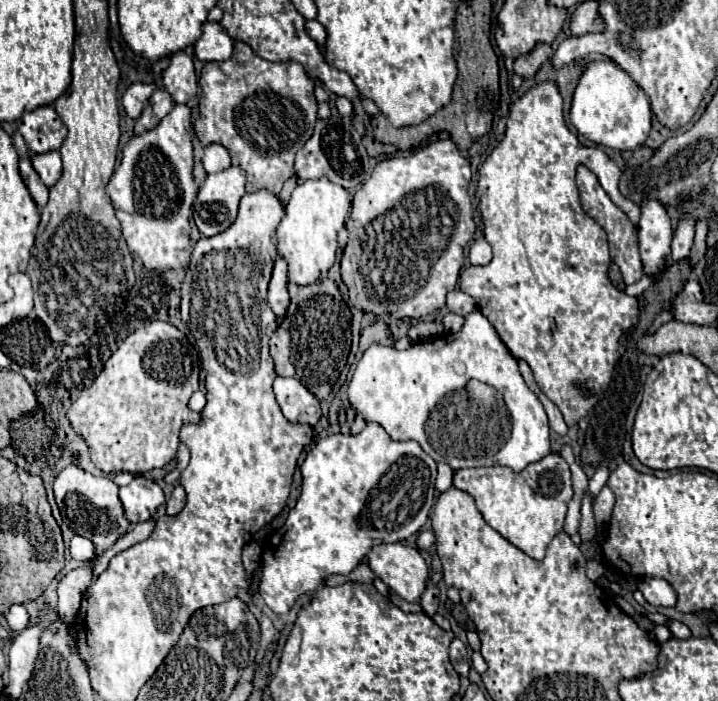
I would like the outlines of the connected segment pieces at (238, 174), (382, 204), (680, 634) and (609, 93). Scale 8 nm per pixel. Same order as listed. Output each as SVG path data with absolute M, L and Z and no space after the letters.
M235 166L207 176L193 204L193 220L201 234L221 234L235 222L245 182L245 172Z
M437 140L405 158L385 158L371 178L355 192L347 222L349 242L341 256L341 278L349 290L349 300L373 316L423 318L441 306L459 280L463 250L473 240L475 222L469 198L471 164L461 156L453 140Z
M667 620L665 626L669 628L669 632L671 632L673 638L679 638L679 640L687 640L687 638L691 638L689 628L687 628L683 622L679 622L679 620Z
M611 60L589 62L583 76L577 82L569 118L571 124L577 128L577 132L595 144L621 152L637 150L649 138L649 130L651 130L649 96L615 62Z

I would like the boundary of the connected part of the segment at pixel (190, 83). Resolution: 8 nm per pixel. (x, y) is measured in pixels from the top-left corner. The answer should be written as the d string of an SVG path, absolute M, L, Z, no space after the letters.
M185 52L171 56L171 66L163 72L161 88L169 92L173 106L189 104L197 94L197 76L193 68L193 58Z

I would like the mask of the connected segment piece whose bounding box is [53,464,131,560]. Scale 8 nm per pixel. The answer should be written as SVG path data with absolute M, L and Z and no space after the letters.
M71 464L67 466L53 482L53 492L57 498L57 506L61 510L63 522L79 536L85 536L95 546L95 560L111 548L131 526L131 522L125 518L123 504L117 496L119 488L111 478L105 476L93 476L79 466Z

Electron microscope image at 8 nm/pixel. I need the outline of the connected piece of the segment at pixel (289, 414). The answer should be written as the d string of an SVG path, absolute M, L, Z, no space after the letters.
M275 378L273 384L277 402L291 424L309 424L315 426L321 418L319 400L293 378Z

